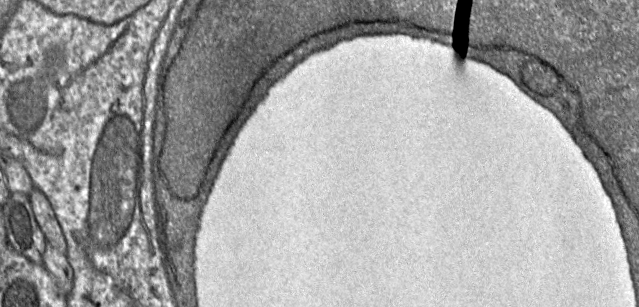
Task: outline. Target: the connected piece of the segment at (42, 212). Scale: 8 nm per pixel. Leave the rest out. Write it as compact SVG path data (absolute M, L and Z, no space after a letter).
M33 188L29 198L35 219L44 234L46 242L61 253L66 254L66 240L47 197L39 189Z

